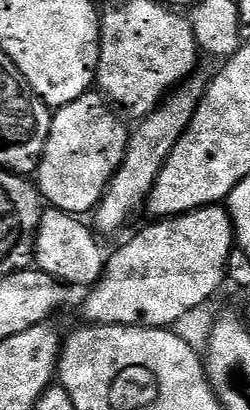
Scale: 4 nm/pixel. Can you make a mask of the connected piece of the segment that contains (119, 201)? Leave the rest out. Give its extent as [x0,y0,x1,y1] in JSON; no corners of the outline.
[93,72,208,235]

